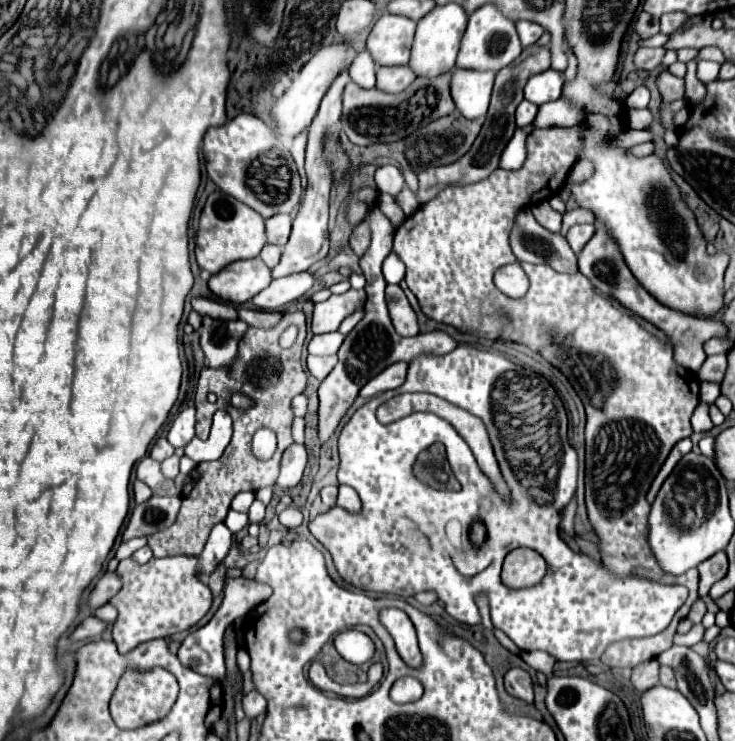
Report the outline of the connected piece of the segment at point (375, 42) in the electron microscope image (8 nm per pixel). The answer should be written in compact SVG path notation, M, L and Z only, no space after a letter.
M383 13L367 37L367 49L377 65L407 65L415 35L415 21Z

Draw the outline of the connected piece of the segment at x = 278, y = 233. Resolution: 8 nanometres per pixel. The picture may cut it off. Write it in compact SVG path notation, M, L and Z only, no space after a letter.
M273 215L265 221L267 241L273 245L285 245L291 231L291 217L289 215Z

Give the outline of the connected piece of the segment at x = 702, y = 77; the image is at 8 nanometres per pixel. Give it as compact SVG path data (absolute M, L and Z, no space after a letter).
M697 59L697 77L701 83L709 83L709 81L715 81L719 79L719 63L715 61L701 61Z

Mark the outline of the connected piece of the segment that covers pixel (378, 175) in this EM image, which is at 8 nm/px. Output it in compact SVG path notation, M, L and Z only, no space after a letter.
M395 165L379 167L379 169L375 171L375 183L377 183L377 189L379 189L381 193L389 193L389 195L393 195L393 197L405 187L403 175L401 175L401 171L399 171Z

